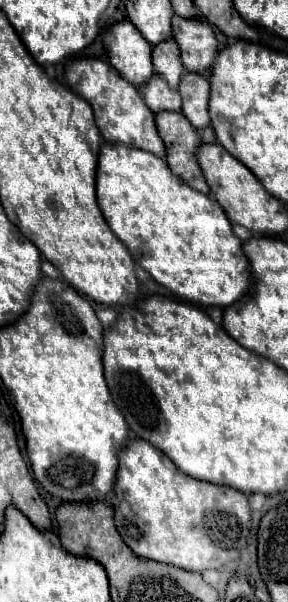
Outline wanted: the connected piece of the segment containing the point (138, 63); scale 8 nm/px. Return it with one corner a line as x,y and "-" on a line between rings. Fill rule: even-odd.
129,20
113,24
105,36
105,46
109,62
135,88
147,84
147,80
155,74
151,62
153,48

